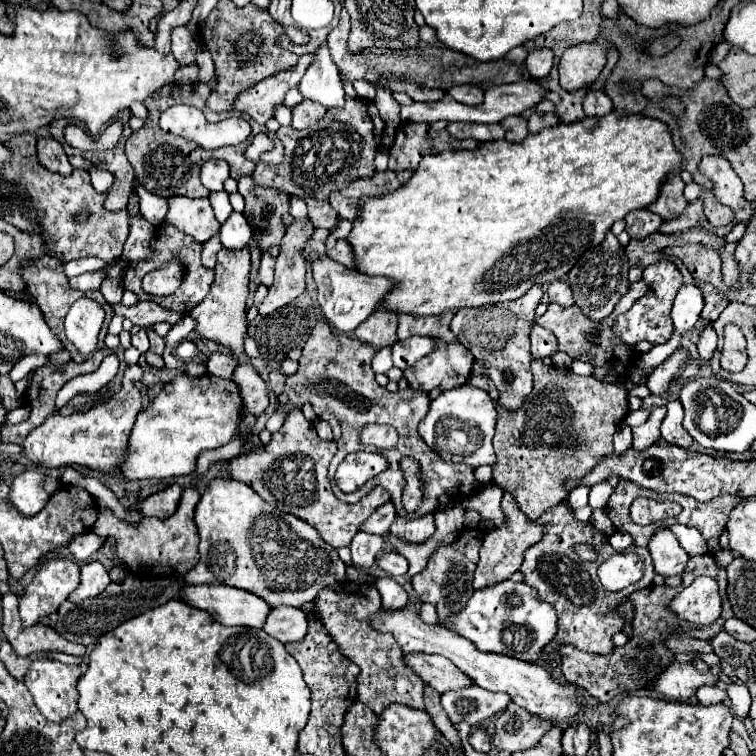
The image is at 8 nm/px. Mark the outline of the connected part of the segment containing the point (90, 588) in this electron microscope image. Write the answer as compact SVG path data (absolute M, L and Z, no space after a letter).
M88 562L80 568L80 572L82 572L80 576L82 580L80 586L68 596L70 602L82 602L86 598L94 598L100 592L104 592L104 588L110 584L108 572L100 562Z

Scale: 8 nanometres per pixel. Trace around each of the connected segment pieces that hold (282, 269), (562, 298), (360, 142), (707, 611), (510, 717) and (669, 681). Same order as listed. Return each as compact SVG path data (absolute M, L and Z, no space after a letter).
M292 220L282 244L280 254L276 258L276 274L274 282L268 286L268 296L258 304L258 314L268 316L274 310L290 304L296 296L304 292L304 276L306 276L306 262L302 250L310 240L314 226L310 220Z
M556 280L548 286L548 294L550 294L550 302L556 302L560 306L572 306L574 298L572 298L572 290L570 284L566 280Z
M346 96L346 104L340 108L328 108L326 116L308 130L294 130L292 126L280 126L276 136L284 144L284 160L276 166L256 162L254 182L284 190L286 194L296 194L308 204L310 218L324 222L328 214L334 214L328 204L332 190L344 188L354 176L372 176L374 174L374 154L380 146L380 130L376 128L382 120L374 116L376 110L372 104L360 98Z
M708 576L696 578L688 588L684 588L676 596L676 602L668 604L668 608L678 618L690 624L696 624L696 626L714 624L722 612L716 580Z
M510 704L504 714L496 720L494 732L494 746L498 750L506 750L510 754L528 750L538 744L538 740L552 728L552 722L538 720L536 716L528 714L524 708Z
M672 662L662 674L660 678L656 678L654 686L650 686L650 690L662 694L668 700L682 700L686 702L688 698L692 698L696 694L698 688L702 686L716 686L716 682L720 680L720 668L718 666L710 666L708 672L700 672L692 662Z

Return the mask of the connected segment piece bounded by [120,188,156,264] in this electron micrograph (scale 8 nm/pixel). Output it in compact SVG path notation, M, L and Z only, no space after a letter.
M134 188L130 194L130 202L128 202L128 212L132 214L132 218L130 218L132 222L130 222L130 234L128 234L126 244L124 244L124 252L120 256L120 260L124 264L146 260L146 256L150 256L150 238L156 232L156 228L140 216L138 194Z

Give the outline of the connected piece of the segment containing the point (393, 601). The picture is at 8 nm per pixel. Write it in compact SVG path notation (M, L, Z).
M378 576L374 580L376 590L382 596L384 608L388 610L400 610L400 606L408 604L408 594L404 588L400 588L400 584L396 580L392 580L390 576Z

